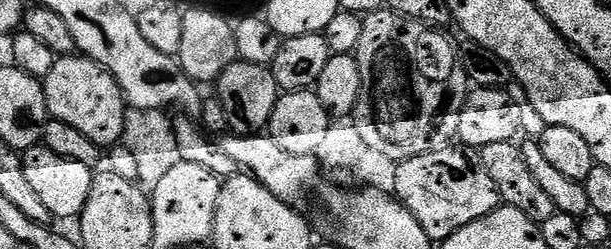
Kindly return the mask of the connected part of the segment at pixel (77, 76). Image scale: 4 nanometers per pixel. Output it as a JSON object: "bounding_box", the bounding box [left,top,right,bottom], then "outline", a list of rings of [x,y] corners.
{"bounding_box":[43,55,127,147],"outline":[[[84,55],[58,56],[53,70],[43,78],[45,102],[52,120],[71,123],[87,139],[102,147],[113,147],[124,138],[127,102],[117,80],[96,61]]]}

